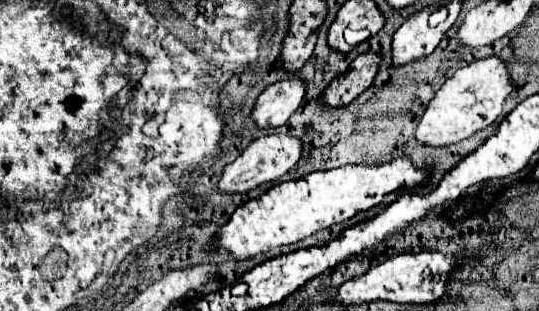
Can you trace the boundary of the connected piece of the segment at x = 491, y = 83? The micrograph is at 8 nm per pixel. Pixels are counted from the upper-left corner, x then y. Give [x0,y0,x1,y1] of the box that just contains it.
[415,57,511,147]

